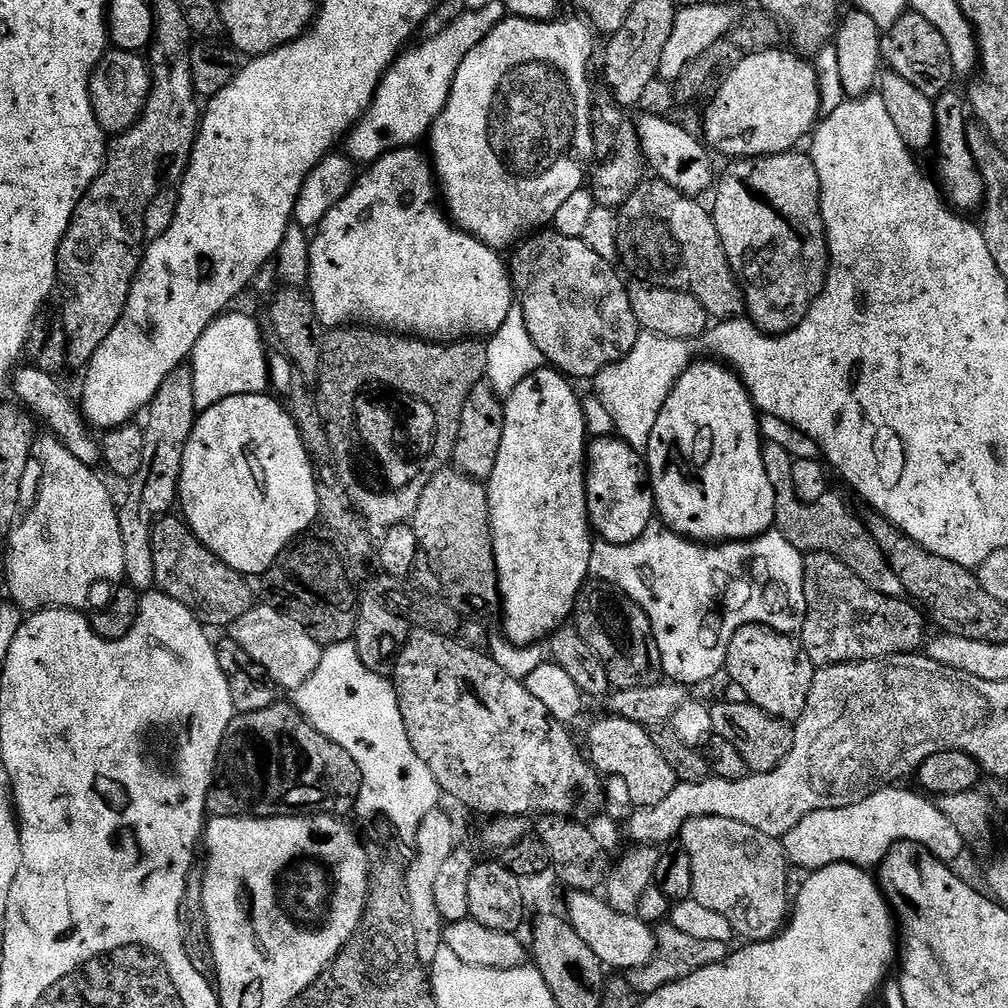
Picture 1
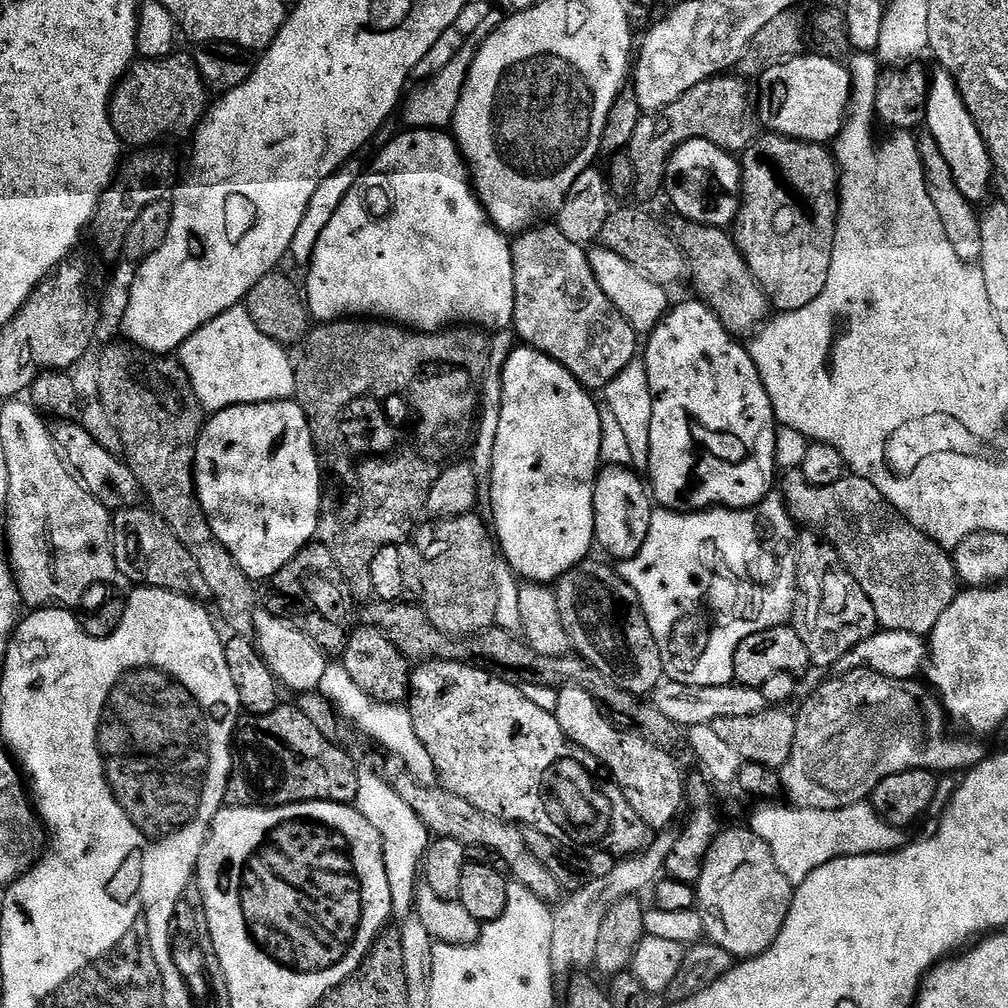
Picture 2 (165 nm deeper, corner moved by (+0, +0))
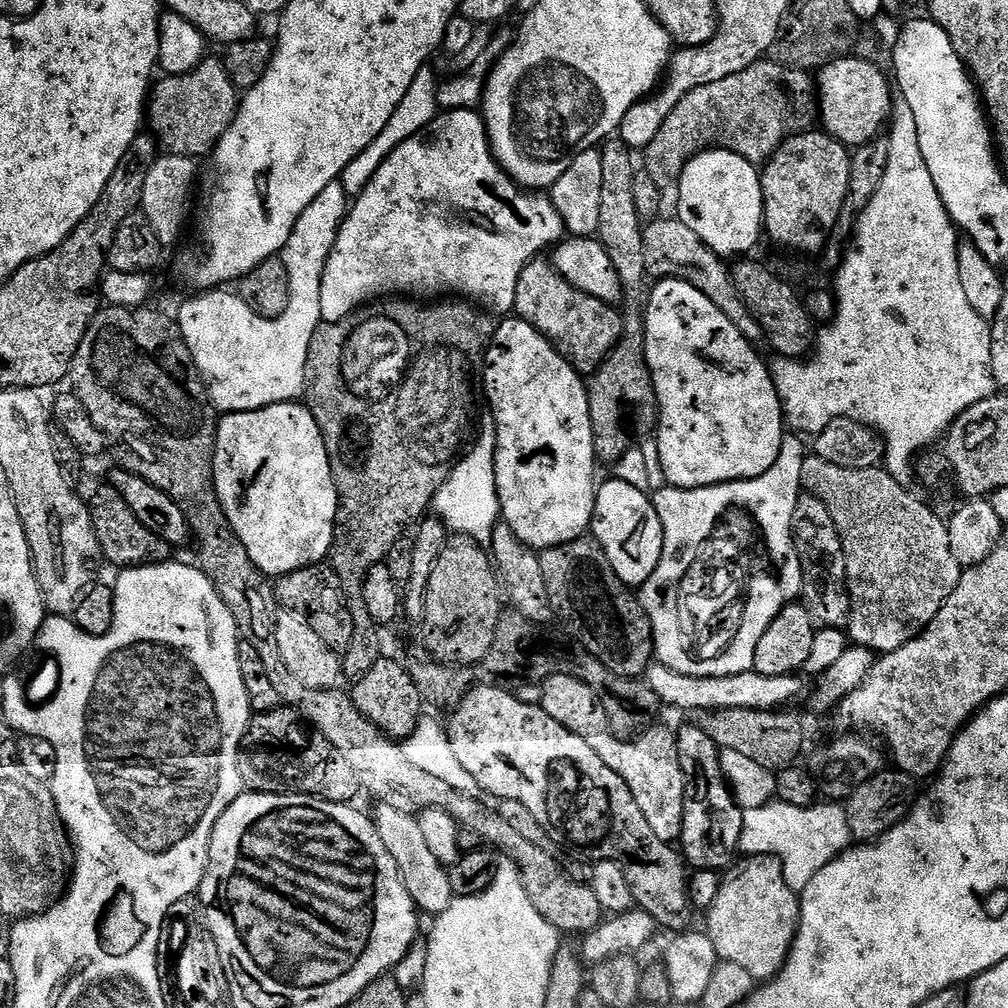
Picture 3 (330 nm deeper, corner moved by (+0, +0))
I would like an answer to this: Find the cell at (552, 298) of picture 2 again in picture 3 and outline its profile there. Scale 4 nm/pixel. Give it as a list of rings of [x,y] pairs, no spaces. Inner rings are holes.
[[[548,258],[531,260],[516,283],[515,315],[537,328],[560,357],[584,378],[600,369],[602,362],[612,353],[612,347],[620,341],[624,317],[616,311],[613,305],[590,298],[590,294],[582,294],[582,290],[570,286]]]

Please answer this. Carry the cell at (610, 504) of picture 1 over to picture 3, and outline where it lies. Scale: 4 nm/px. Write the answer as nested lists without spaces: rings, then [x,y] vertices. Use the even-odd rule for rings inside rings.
[[[626,478],[608,480],[596,490],[596,505],[592,515],[591,535],[604,547],[614,574],[623,584],[642,586],[654,574],[662,558],[664,535],[658,510],[654,510],[651,495],[630,486]]]

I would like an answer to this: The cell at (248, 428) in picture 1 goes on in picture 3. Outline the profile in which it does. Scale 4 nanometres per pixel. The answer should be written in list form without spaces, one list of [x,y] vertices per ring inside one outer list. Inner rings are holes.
[[[300,402],[271,404],[249,412],[229,412],[216,425],[214,482],[218,502],[234,530],[246,546],[246,554],[258,571],[279,578],[299,568],[309,568],[326,557],[332,524],[342,511],[336,492],[337,477],[331,472],[330,458],[312,411]]]

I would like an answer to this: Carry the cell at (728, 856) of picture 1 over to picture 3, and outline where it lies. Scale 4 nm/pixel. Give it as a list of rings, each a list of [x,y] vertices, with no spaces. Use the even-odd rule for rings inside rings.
[[[755,854],[745,857],[745,860],[737,859],[723,873],[718,898],[714,898],[714,906],[710,906],[706,913],[706,934],[710,942],[714,942],[714,950],[721,961],[742,966],[742,970],[747,970],[753,981],[767,982],[780,973],[792,949],[800,925],[800,898],[786,882],[784,871],[775,859]]]

